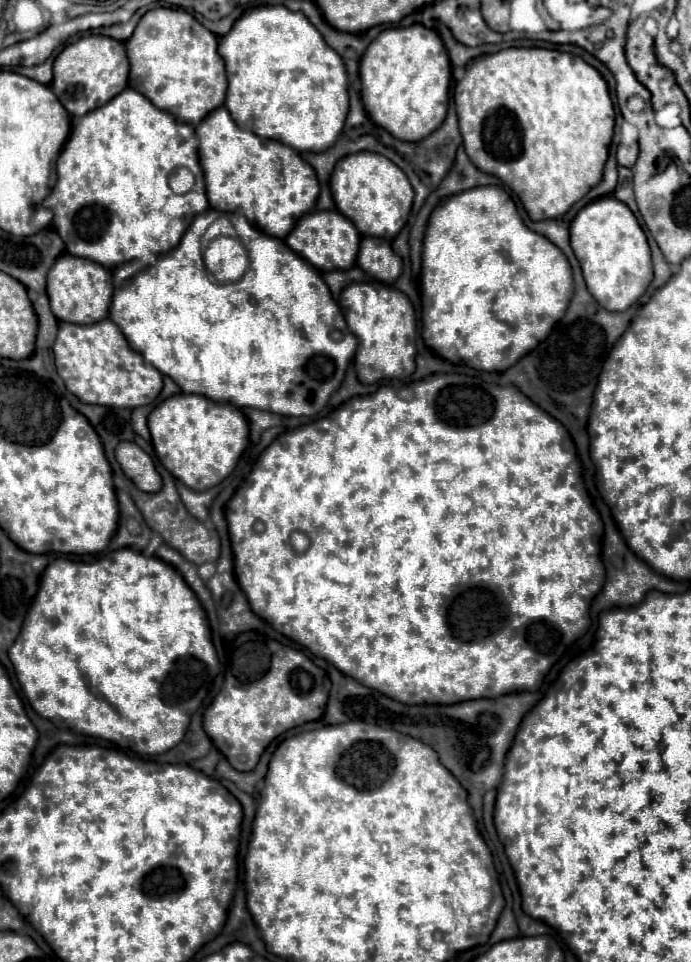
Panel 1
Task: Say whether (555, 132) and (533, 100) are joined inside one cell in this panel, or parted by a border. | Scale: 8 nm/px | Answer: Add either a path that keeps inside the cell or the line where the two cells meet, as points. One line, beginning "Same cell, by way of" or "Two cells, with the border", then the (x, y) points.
Same cell, by way of (547, 127), (545, 114)

